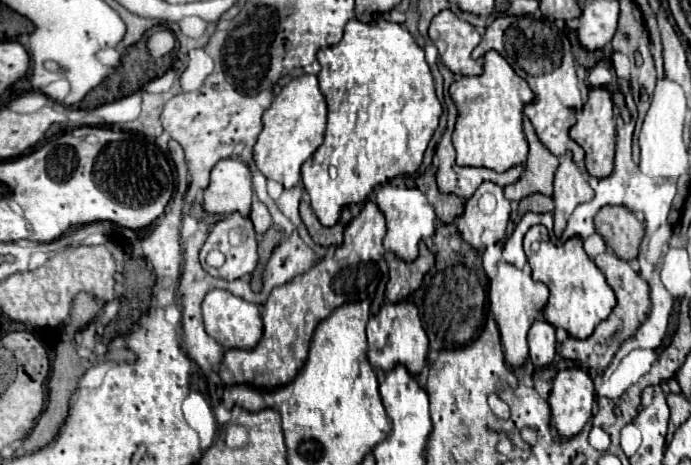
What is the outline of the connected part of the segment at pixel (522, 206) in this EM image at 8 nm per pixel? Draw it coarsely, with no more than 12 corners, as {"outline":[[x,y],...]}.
{"outline":[[533,194],[519,202],[519,214],[553,212],[553,200]]}

